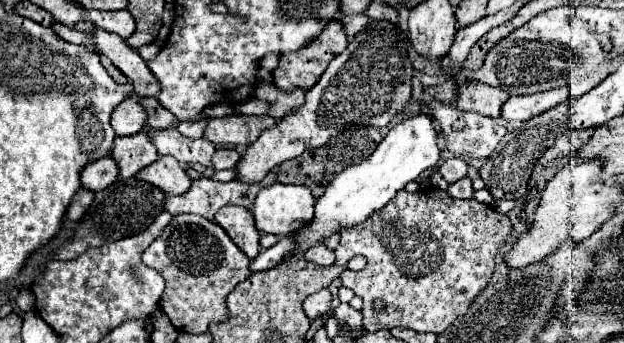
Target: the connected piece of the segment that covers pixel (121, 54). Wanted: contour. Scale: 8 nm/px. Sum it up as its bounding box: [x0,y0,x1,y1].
[52,23,160,99]

